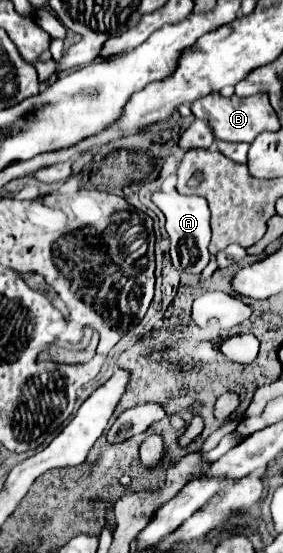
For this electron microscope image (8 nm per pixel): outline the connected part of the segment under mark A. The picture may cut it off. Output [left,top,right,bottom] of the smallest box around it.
[152,190,210,274]

